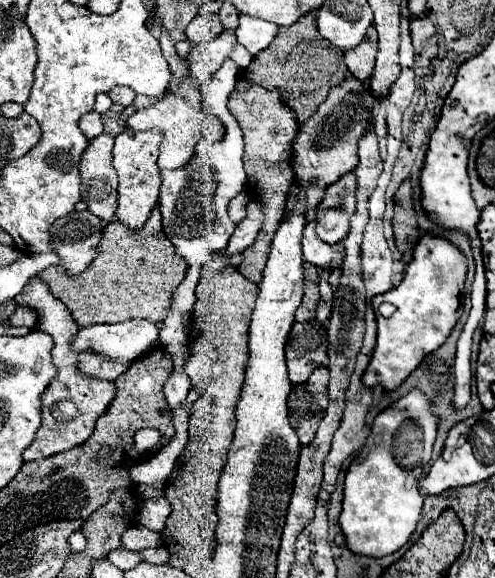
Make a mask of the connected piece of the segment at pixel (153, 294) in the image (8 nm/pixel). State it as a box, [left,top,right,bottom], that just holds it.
[41,208,185,326]

